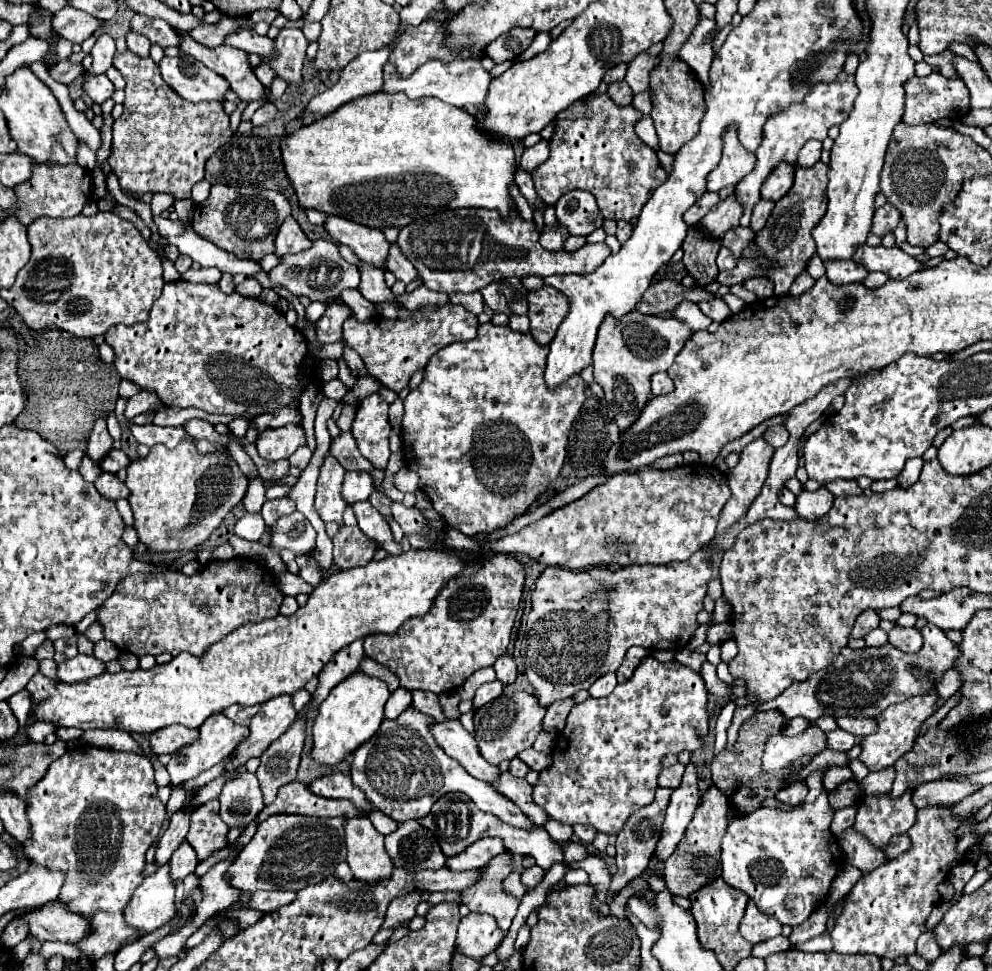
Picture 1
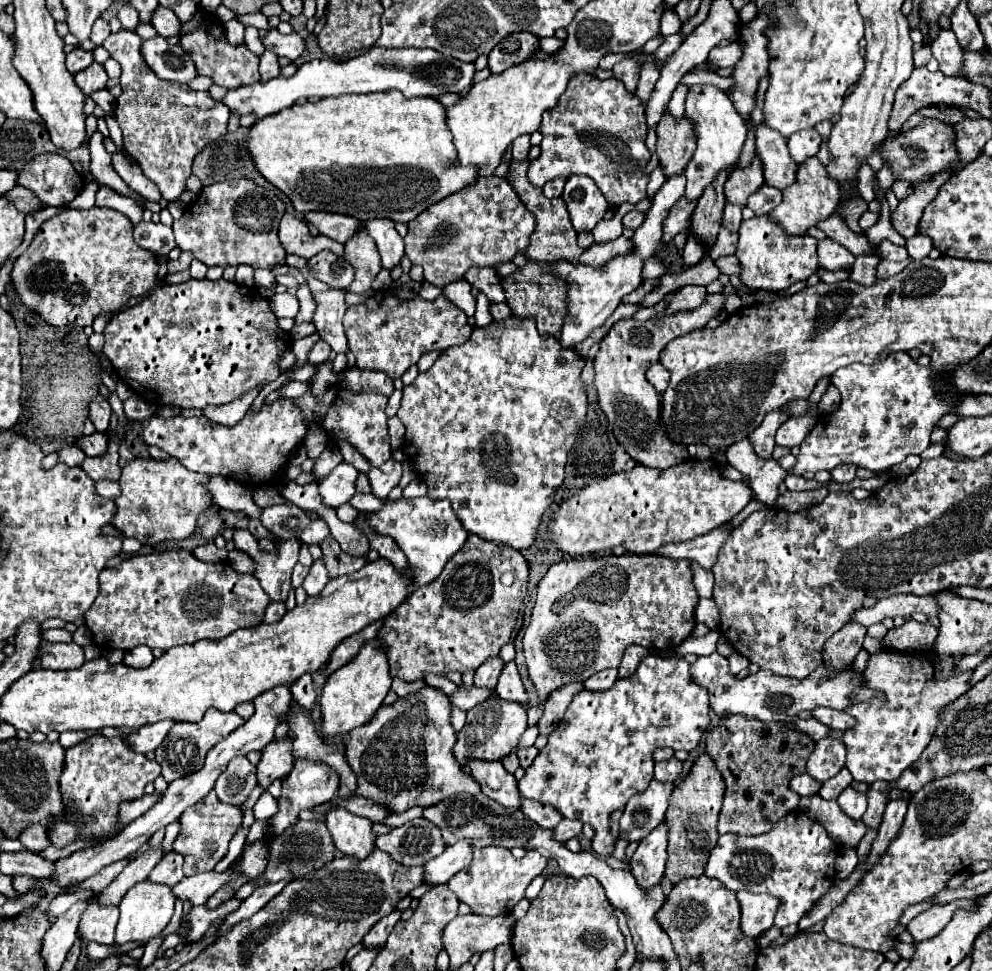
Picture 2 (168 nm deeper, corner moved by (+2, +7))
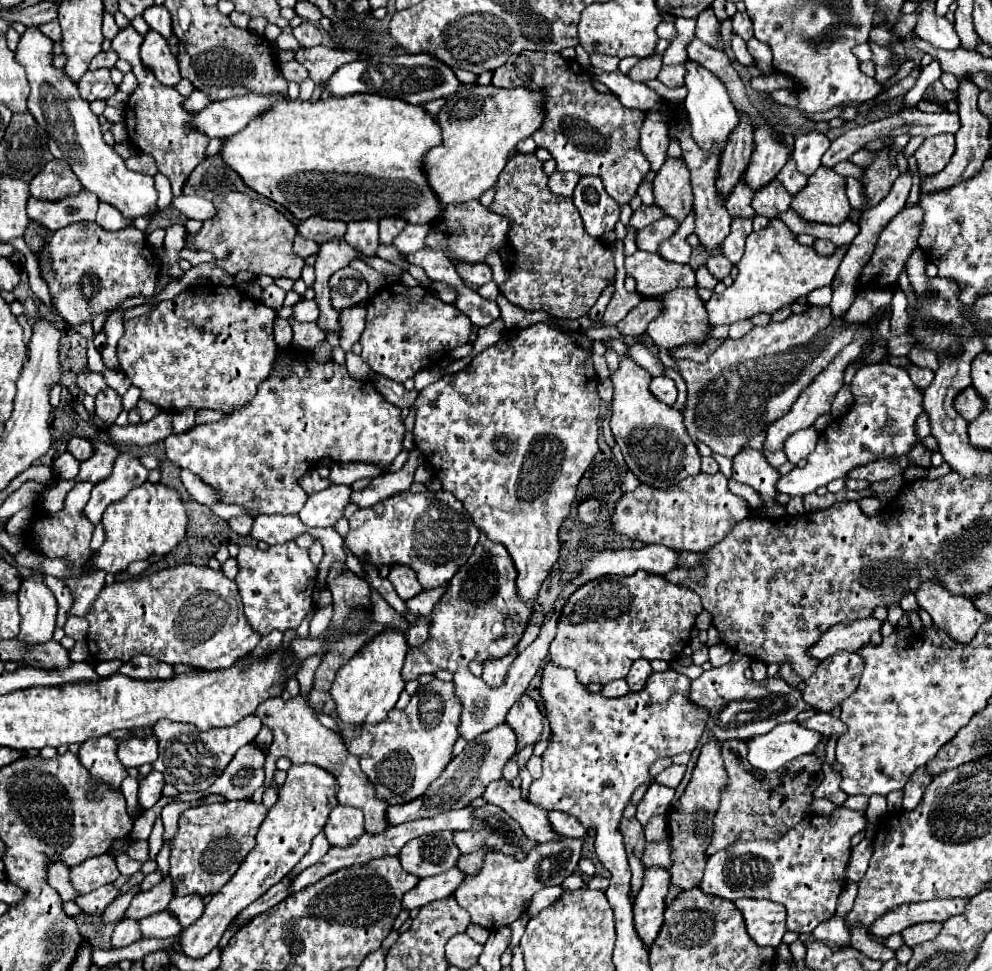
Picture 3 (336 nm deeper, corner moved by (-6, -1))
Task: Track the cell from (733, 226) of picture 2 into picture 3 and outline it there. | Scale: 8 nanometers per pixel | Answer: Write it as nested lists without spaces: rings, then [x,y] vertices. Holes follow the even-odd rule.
[[[745,175],[739,179],[735,189],[731,189],[727,197],[727,211],[731,217],[755,217],[755,211],[751,207],[753,189],[745,183]]]

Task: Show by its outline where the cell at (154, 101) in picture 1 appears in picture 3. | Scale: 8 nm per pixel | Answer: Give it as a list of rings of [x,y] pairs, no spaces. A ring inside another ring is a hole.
[[[129,25],[121,29],[111,41],[111,47],[119,53],[119,57],[133,65],[133,73],[139,81],[137,89],[131,93],[127,107],[125,107],[125,125],[129,129],[129,137],[135,149],[141,153],[153,155],[153,159],[157,161],[159,173],[163,173],[171,181],[173,195],[179,197],[189,173],[205,159],[205,147],[209,139],[207,135],[199,135],[199,131],[191,131],[191,127],[187,127],[189,119],[193,119],[193,113],[187,113],[181,107],[183,97],[173,87],[163,87],[155,79],[155,75],[143,67],[139,59],[141,39],[143,37]]]

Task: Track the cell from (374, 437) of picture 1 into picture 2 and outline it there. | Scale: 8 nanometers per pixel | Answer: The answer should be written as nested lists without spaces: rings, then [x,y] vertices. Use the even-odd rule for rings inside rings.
[[[333,385],[325,391],[325,399],[317,401],[311,391],[299,399],[277,399],[271,405],[263,405],[257,415],[245,415],[235,427],[223,427],[207,417],[151,417],[143,425],[143,439],[147,445],[157,445],[171,457],[177,457],[189,471],[233,477],[245,485],[263,485],[273,479],[273,473],[281,469],[289,453],[303,443],[307,423],[321,423],[321,427],[335,437],[345,437],[361,455],[369,459],[373,467],[381,467],[391,459],[387,417],[387,397],[379,393],[351,393]]]

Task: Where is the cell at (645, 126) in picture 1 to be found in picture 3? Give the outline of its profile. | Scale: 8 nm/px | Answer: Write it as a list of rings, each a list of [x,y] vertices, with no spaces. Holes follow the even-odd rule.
[[[647,181],[642,182],[637,190],[637,193],[640,196],[643,204],[645,204],[645,205],[654,204],[652,182],[647,182]]]

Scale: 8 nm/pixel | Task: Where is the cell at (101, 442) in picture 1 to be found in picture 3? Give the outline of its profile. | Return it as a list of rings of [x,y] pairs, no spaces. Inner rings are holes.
[[[105,389],[95,397],[95,413],[105,421],[105,423],[113,423],[117,419],[117,415],[123,411],[121,405],[121,397],[117,395],[117,391],[113,389]]]

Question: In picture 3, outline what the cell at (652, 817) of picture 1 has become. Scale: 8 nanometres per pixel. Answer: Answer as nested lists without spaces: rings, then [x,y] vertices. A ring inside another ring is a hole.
[[[653,783],[647,789],[647,793],[643,795],[643,799],[637,803],[637,819],[639,819],[639,823],[647,825],[651,817],[665,815],[669,811],[669,807],[671,807],[673,795],[675,795],[675,789]]]

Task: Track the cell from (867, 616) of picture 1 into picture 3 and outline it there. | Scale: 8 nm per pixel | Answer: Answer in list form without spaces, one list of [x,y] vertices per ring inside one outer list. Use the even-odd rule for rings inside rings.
[[[857,653],[831,655],[817,665],[815,673],[803,683],[803,699],[819,713],[829,713],[841,705],[859,685],[863,659]]]

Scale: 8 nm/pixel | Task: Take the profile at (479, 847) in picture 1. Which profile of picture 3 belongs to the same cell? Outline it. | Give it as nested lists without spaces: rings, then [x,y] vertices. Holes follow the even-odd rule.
[[[453,867],[451,871],[445,871],[443,875],[433,875],[433,877],[421,879],[417,883],[417,887],[413,887],[411,891],[407,891],[403,895],[401,909],[411,911],[411,909],[423,907],[427,903],[451,897],[461,881],[463,881],[463,873],[457,867]]]

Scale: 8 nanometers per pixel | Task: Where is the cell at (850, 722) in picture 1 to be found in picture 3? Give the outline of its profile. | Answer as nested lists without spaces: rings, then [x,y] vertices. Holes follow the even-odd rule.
[[[815,713],[813,717],[801,721],[801,725],[811,729],[811,731],[821,733],[823,737],[829,737],[831,733],[843,735],[843,731],[845,731],[845,723],[841,719],[837,719],[837,717],[833,717],[831,713]]]

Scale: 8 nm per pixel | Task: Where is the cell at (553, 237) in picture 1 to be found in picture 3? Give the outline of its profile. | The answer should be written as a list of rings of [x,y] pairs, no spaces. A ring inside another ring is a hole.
[[[517,153],[517,155],[509,157],[509,161],[507,161],[503,173],[499,175],[499,179],[497,179],[497,183],[495,183],[495,199],[493,199],[493,203],[489,205],[489,211],[499,213],[499,215],[503,215],[503,217],[509,219],[511,229],[509,229],[509,233],[507,233],[507,247],[511,247],[511,251],[513,251],[513,255],[515,255],[515,263],[511,265],[509,279],[507,279],[503,285],[499,285],[499,291],[501,291],[501,295],[505,295],[513,305],[523,307],[525,311],[539,311],[539,309],[541,309],[541,311],[547,311],[547,313],[553,315],[553,317],[579,319],[579,317],[585,317],[587,311],[595,305],[595,301],[599,299],[599,295],[603,293],[603,289],[605,289],[605,285],[607,285],[607,279],[609,279],[609,283],[611,283],[611,279],[615,277],[615,259],[613,259],[613,251],[611,251],[611,245],[609,245],[609,243],[605,243],[603,239],[591,237],[591,235],[585,231],[583,221],[581,221],[581,215],[579,215],[577,207],[573,205],[573,199],[571,199],[571,197],[557,197],[557,195],[553,195],[553,193],[549,191],[549,187],[547,187],[547,181],[549,181],[549,175],[545,175],[543,163],[535,157],[535,153],[527,153],[527,155],[525,155],[525,153]]]

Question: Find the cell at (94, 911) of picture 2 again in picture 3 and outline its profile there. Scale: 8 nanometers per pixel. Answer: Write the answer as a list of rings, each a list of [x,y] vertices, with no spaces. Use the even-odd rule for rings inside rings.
[[[123,919],[115,927],[111,943],[113,943],[113,947],[127,947],[127,945],[139,941],[139,939],[143,939],[139,923],[133,921],[133,919]]]

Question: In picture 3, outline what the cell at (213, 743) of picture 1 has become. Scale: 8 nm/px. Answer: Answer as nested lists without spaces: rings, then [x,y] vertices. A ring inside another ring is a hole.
[[[247,715],[231,727],[211,727],[209,731],[199,731],[191,723],[173,723],[161,719],[153,727],[153,735],[157,737],[157,745],[159,745],[159,757],[151,767],[155,771],[161,771],[165,783],[175,785],[179,793],[205,791],[223,773],[223,769],[233,759],[237,749],[247,743],[253,743],[259,729],[261,723],[259,717],[255,715]]]

